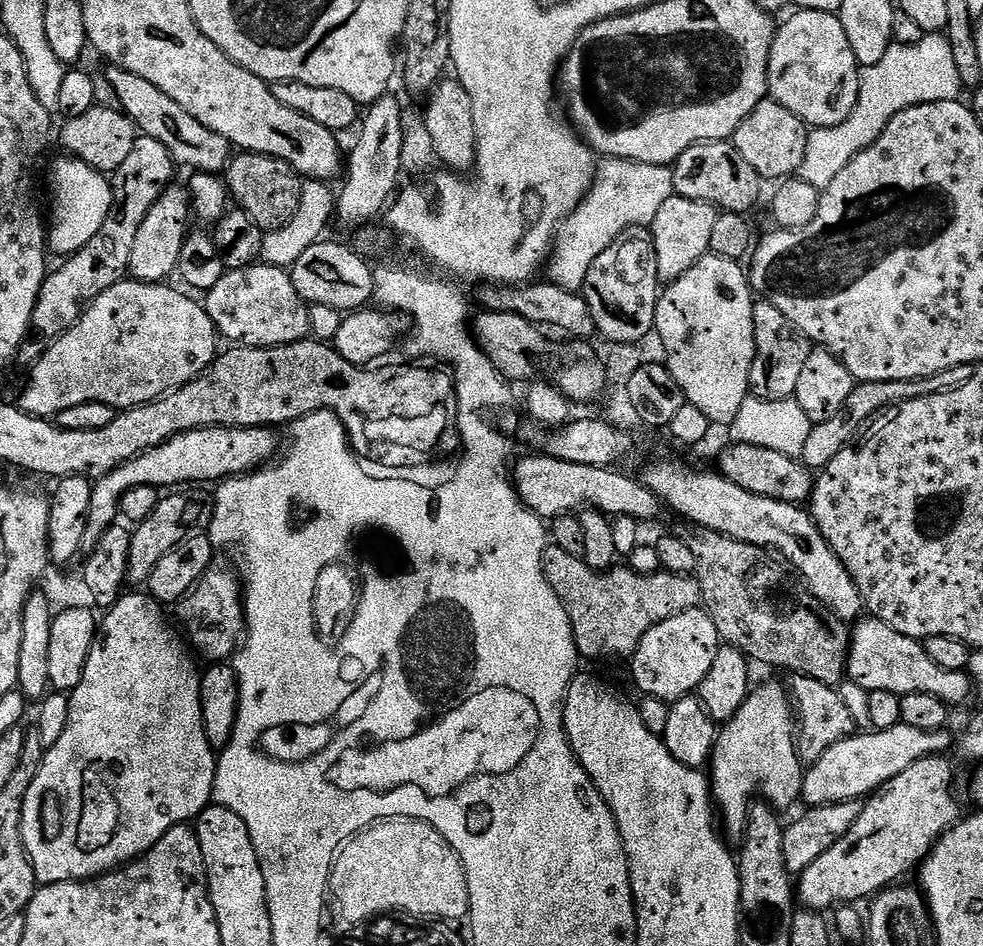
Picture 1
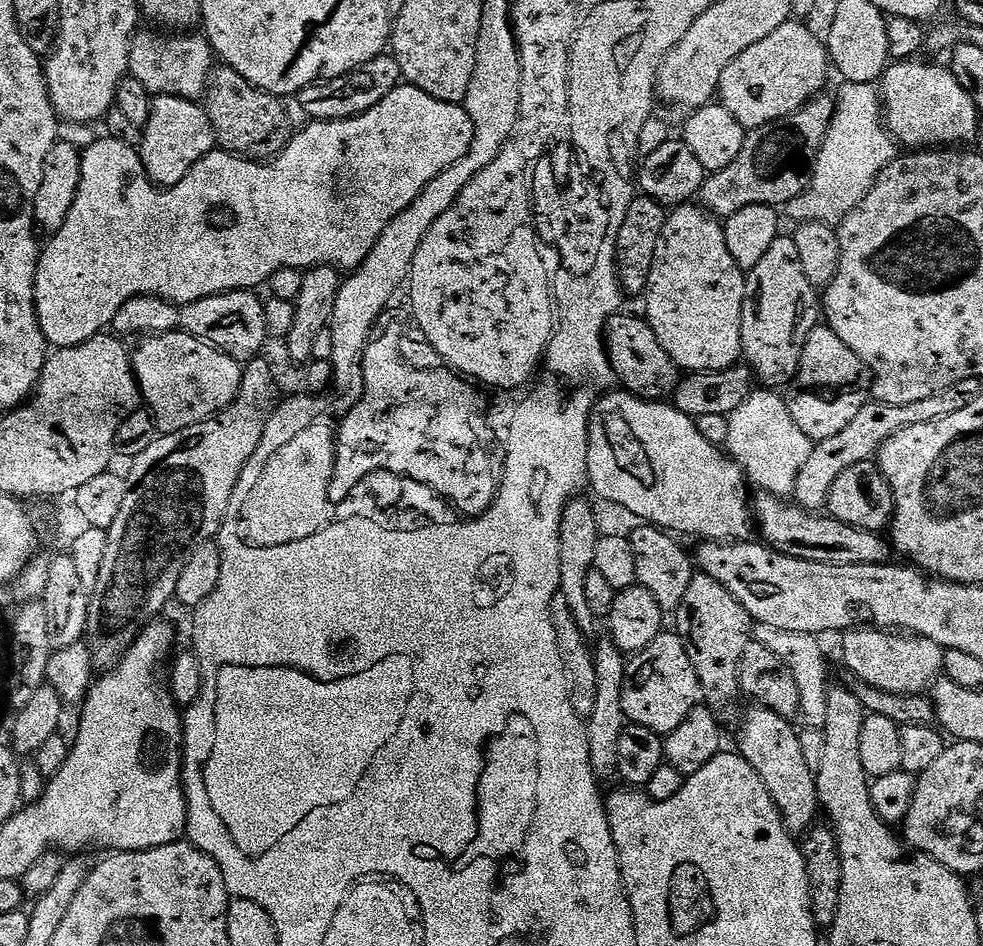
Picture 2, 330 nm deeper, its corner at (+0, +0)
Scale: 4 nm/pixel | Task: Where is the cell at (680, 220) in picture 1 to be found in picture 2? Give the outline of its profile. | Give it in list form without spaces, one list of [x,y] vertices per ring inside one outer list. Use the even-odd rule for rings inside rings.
[[[821,94],[808,101],[800,111],[751,129],[744,137],[738,158],[734,158],[726,170],[718,170],[705,179],[698,193],[699,203],[711,215],[727,218],[746,206],[786,206],[794,198],[805,195],[812,166],[824,145],[835,112],[836,100]]]

